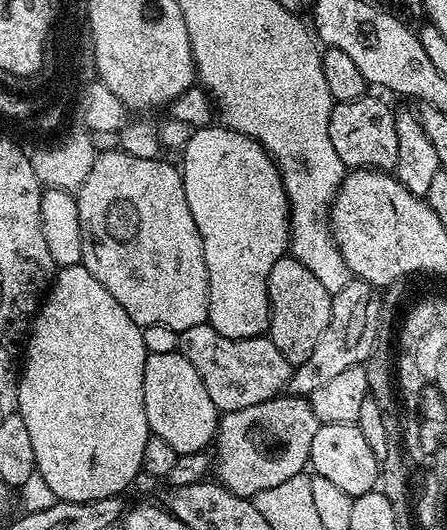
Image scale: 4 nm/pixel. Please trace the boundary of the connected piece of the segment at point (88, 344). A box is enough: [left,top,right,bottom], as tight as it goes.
[18,265,150,503]

